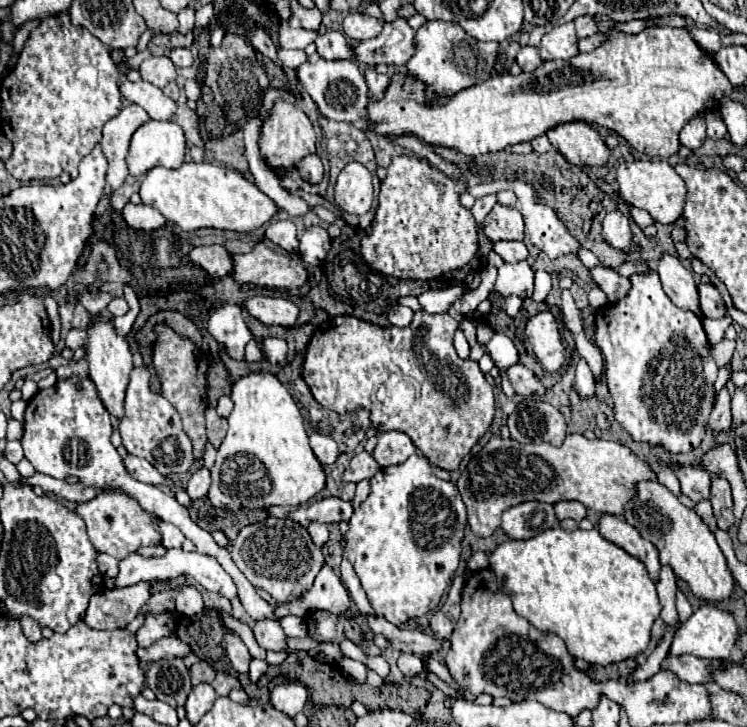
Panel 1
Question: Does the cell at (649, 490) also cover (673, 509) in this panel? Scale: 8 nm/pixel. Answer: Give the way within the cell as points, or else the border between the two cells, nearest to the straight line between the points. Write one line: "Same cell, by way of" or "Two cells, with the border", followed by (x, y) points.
Same cell, by way of (660, 500)

